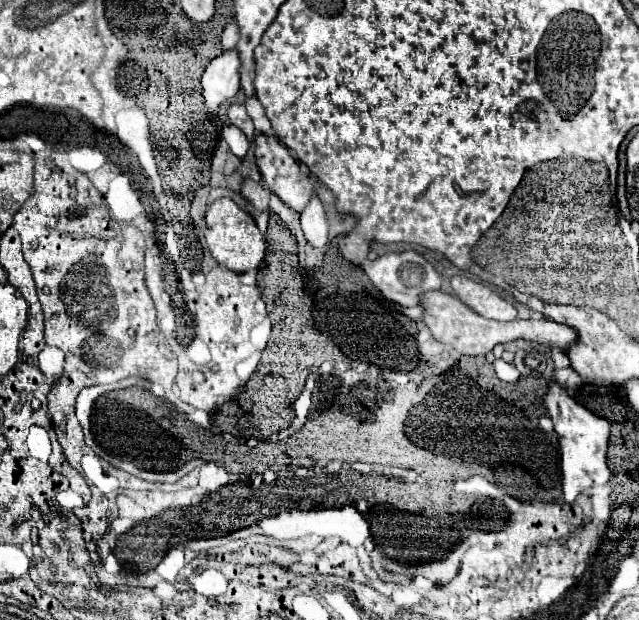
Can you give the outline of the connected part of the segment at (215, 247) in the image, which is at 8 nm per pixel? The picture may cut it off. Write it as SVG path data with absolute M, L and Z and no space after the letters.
M220 198L214 200L206 212L206 244L210 248L212 258L232 270L232 272L248 272L252 268L258 268L258 264L264 258L264 250L266 250L266 242L254 222L254 218L244 212L234 200L230 198Z

